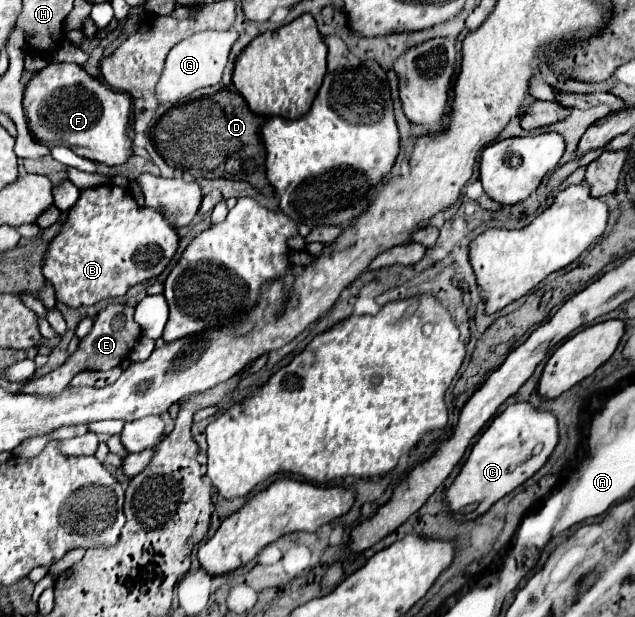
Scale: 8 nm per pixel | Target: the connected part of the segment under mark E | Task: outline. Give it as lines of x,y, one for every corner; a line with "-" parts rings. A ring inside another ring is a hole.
110,304
106,306
94,320
94,326
92,330
80,340
80,346
78,350
60,366
56,368
54,372
42,376
42,378
30,378
20,390
18,394
36,394
36,396
46,396
46,394
60,394
62,390
68,388
70,380
84,372
84,370
90,370
90,372
96,372
96,370
110,370
114,366
118,366
128,354
130,350
134,348
134,344
138,342
142,334
142,328
134,322
134,306
130,304

